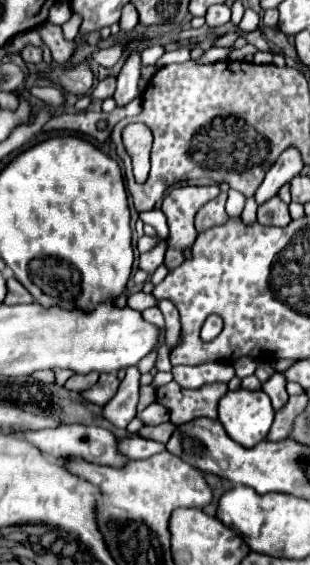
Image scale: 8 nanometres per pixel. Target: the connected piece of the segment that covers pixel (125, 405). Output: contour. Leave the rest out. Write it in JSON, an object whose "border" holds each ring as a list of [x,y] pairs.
{"border":[[[138,367],[126,369],[126,377],[120,383],[114,399],[104,407],[104,417],[118,429],[126,429],[126,425],[136,417],[138,403],[138,387],[140,387],[140,371]]]}

